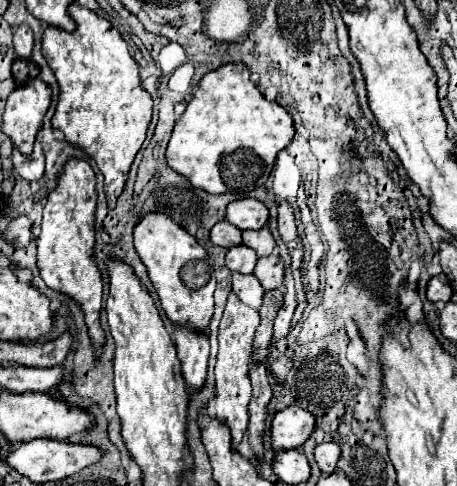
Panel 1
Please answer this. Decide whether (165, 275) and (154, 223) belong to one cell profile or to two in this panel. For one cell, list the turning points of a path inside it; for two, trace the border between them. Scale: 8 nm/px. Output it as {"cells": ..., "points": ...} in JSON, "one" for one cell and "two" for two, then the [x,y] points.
{"cells":"one","points":[[169,249]]}

